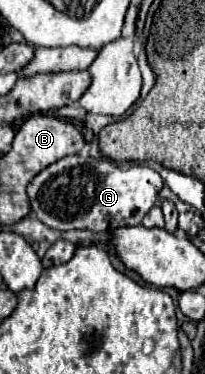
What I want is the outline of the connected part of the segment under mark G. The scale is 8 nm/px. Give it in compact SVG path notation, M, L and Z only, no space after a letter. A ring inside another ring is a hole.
M74 154L44 168L28 184L28 198L36 218L52 230L90 230L104 234L122 226L140 226L146 212L156 206L162 186L162 176L148 166L134 164L120 168L108 158L96 160Z

